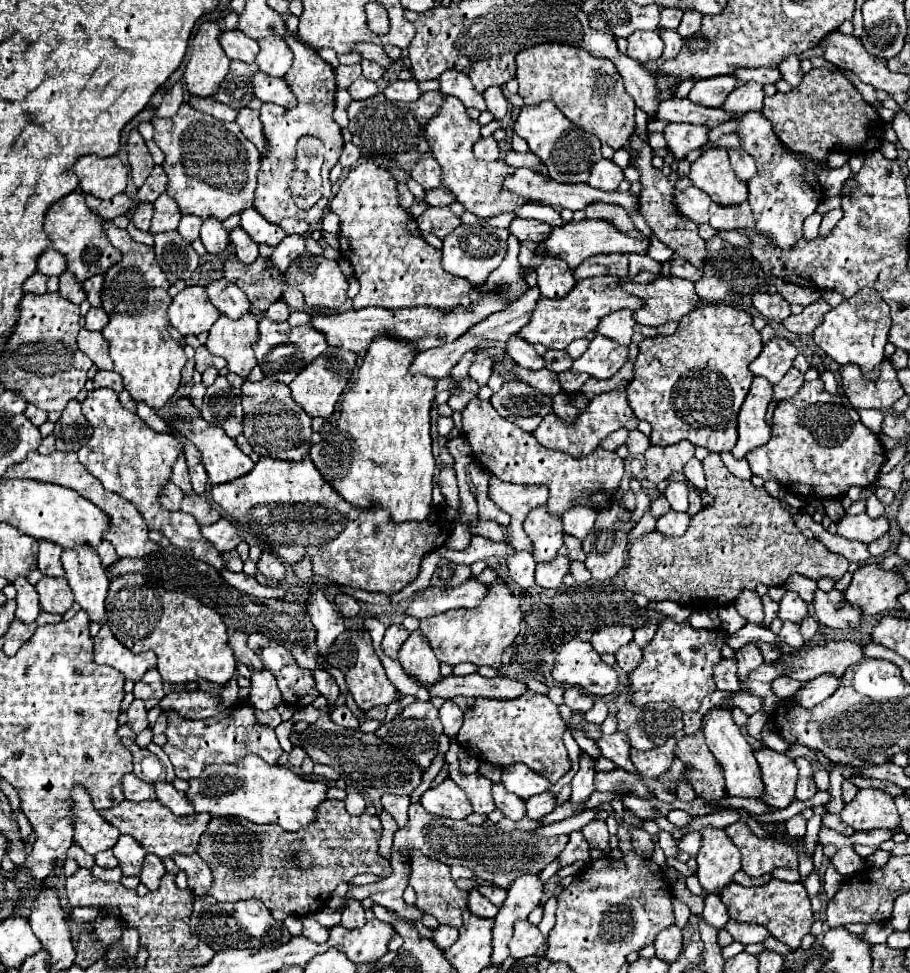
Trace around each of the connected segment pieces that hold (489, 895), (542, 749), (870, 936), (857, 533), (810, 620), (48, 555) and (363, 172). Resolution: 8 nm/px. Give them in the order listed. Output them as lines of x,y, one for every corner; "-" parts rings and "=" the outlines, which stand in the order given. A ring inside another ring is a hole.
479,886
477,888
491,904
495,904
495,906
503,906
503,902
505,902
505,890
503,888
491,888
491,886
=
527,690
527,694
523,694
523,698
503,700
501,704
499,704
499,700
477,698
475,706
463,718
463,726
457,734
457,740
461,746
471,748
475,758
479,758
483,762
491,762
499,768
515,764
515,762
523,762
531,770
547,774
547,780
551,784
555,784
571,768
565,744
563,744
565,730
567,730
567,726
561,718
557,706
547,696
-
499,718
503,718
503,728
497,724
=
873,922
873,924
867,924
867,930
863,936
871,944
881,944
889,938
891,932
893,932
893,926
889,922
=
857,514
857,516
845,516
843,520
837,522
837,534
847,538
847,540
859,540
863,544
871,544
873,540
881,538
889,530
889,520
887,518
869,518
867,514
=
807,614
807,618
801,622
801,634
803,634
803,638
809,642
817,634
817,630
819,630
819,622
813,616
=
41,540
39,542
39,556
37,556
37,568
43,570
47,576
63,576
63,566
61,566
61,556
63,548
55,542
=
367,160
355,168
351,168
339,186
339,192
331,200
329,208
341,220
341,232
339,232
341,254
345,260
351,262
355,278
361,286
359,294
353,298
355,310
367,308
367,306
379,306
379,308
389,308
389,310
415,308
415,306
427,306
427,308
437,308
437,310
455,310
459,306
461,296
465,296
473,290
471,282
467,282
465,278
455,278
453,274
447,274
441,268
441,250
431,248
423,240
415,218
399,206
397,180
387,170
379,168
375,162

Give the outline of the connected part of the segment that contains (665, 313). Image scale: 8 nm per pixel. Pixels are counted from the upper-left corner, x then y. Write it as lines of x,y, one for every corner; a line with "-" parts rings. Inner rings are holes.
659,276
651,284
639,284
635,280
625,280
623,288
645,300
645,306
635,312
635,320
647,326
659,326
665,322
681,322
691,310
695,310
701,298
695,294
693,282
679,280
675,276

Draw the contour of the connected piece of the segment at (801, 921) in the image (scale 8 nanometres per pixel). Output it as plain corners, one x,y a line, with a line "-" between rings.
771,878
763,886
741,886
741,884
729,884
719,894
721,902
727,906
729,916
737,922
751,922
751,924
763,924
773,938
785,942
791,946
791,950
797,950
801,944
801,938
809,934
813,920
813,910
809,896
805,892
805,886
801,882
783,882

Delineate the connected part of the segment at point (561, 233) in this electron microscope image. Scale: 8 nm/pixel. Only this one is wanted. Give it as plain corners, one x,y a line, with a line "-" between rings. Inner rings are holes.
587,218
581,222
569,222
559,228
553,228
551,236
545,240
545,248
531,260
531,264
527,268
523,268
523,274
527,274
529,270
535,270
541,264
543,256
547,256
547,254
563,258
571,266
571,270
575,270
583,260
587,260
595,254
629,254
629,252
647,254
647,250
649,250
649,236
631,238
631,234
619,234
619,230
615,230
615,226
611,226
609,222
599,222
599,220

